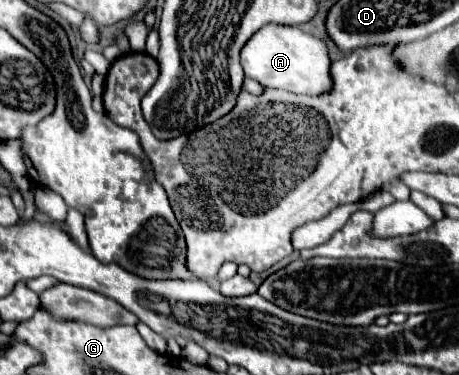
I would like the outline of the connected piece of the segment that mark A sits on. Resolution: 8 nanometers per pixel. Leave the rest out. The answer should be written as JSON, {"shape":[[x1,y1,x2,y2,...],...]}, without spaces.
{"shape":[[265,24,241,50,241,66,245,76,257,80,267,88,281,88,293,94,321,94,331,88,329,80,329,56,325,42,305,34,299,26]]}

